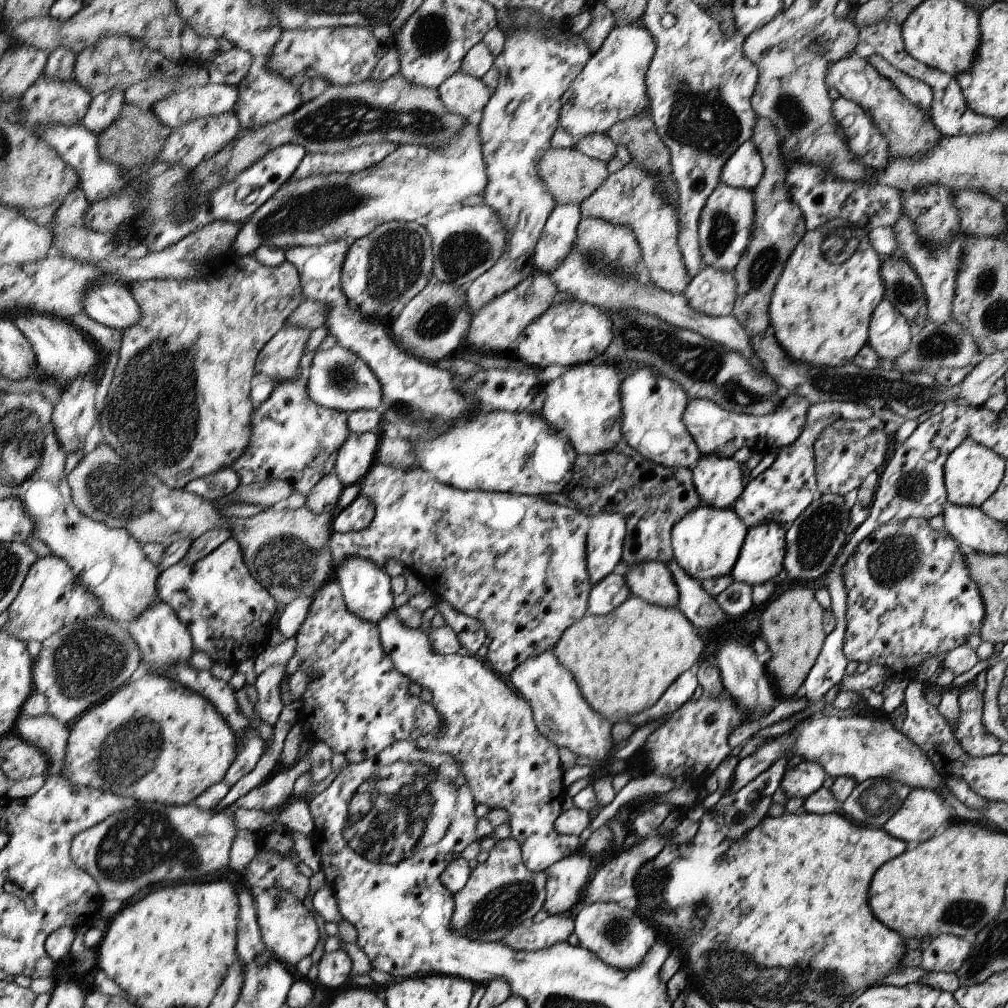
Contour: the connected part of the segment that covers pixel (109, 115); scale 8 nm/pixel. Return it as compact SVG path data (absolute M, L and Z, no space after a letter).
M108 91L95 96L80 124L98 136L102 134L119 116L126 106L123 92Z

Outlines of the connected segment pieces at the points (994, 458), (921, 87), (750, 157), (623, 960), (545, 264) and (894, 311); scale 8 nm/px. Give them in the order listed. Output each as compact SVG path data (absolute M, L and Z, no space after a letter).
M970 436L945 460L945 487L951 505L981 507L1001 483L1005 460L992 449L976 443Z
M872 54L867 61L879 71L881 75L891 79L896 88L912 101L917 107L924 109L929 113L933 101L933 92L931 86L924 81L904 74L901 70L894 68L881 54Z
M748 140L739 146L723 170L722 184L737 189L748 189L754 192L766 172L766 164L759 153L755 142Z
M595 902L585 906L574 916L574 934L580 946L592 951L608 966L628 971L642 964L646 953L660 936L656 927L648 924L635 910L620 907L615 902Z
M555 205L548 218L539 244L535 246L533 267L548 276L554 272L575 246L579 222L582 220L580 205Z
M887 298L874 310L869 324L867 344L882 360L892 362L911 346L915 328Z

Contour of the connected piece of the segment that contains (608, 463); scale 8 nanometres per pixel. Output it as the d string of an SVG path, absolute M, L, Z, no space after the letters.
M624 440L620 441L608 453L599 455L577 455L569 483L563 493L576 504L584 514L597 515L600 513L620 513L627 521L627 538L623 545L623 560L621 565L639 565L656 561L669 563L674 558L672 530L688 513L699 508L702 499L696 490L694 474L683 467L668 468L660 463L644 458L639 451L634 450Z

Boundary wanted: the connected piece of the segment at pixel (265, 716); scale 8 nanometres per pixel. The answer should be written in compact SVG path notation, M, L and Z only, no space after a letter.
M274 664L267 667L256 680L255 688L258 693L258 702L254 709L260 714L262 722L274 727L283 703L280 699L280 684L287 676L287 664Z

